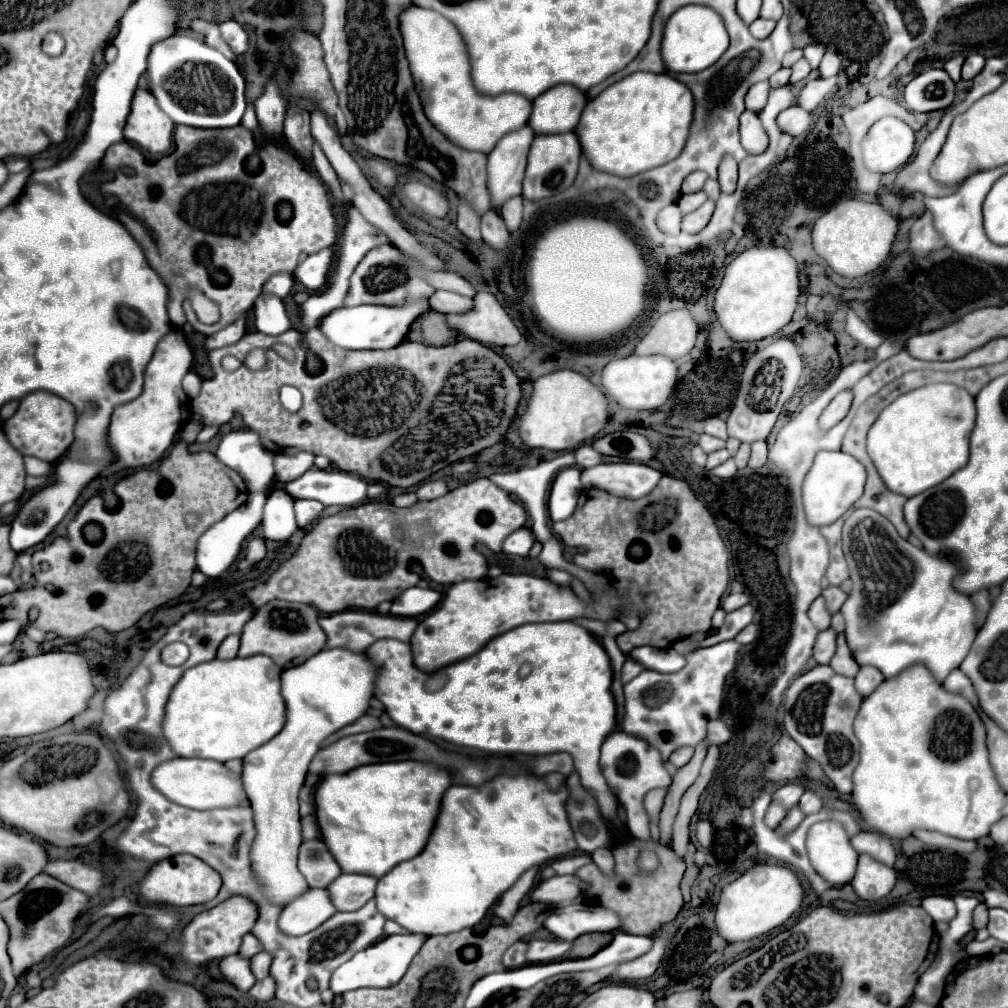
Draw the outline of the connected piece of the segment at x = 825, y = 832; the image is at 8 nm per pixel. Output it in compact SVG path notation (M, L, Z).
M837 820L817 822L809 830L807 852L813 868L835 886L847 884L855 874L859 854L851 848L851 836Z

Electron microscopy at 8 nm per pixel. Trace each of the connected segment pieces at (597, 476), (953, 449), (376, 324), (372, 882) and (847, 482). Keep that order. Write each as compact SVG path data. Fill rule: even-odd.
M619 462L619 464L599 464L581 472L581 482L585 488L601 488L613 496L621 498L643 498L659 482L663 474L647 464Z
M947 382L927 384L899 396L879 414L867 436L867 452L887 488L911 498L967 464L973 426L975 398L965 388Z
M429 298L413 300L413 304L403 306L353 306L353 308L339 308L333 310L329 316L321 320L323 334L337 346L347 350L387 350L395 348L403 342L409 326L427 310L431 308Z
M341 874L327 890L337 910L359 910L375 896L377 878L367 874Z
M817 452L815 462L803 482L803 506L809 524L813 526L827 526L839 520L857 500L863 496L867 472L859 460L845 452Z

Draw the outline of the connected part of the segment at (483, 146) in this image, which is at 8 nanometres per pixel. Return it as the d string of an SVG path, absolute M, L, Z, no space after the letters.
M411 6L401 16L401 34L409 68L423 100L423 110L437 130L453 144L489 154L491 148L509 132L523 128L531 116L531 100L521 94L505 92L499 96L479 94L471 80L469 52L459 30L439 12Z

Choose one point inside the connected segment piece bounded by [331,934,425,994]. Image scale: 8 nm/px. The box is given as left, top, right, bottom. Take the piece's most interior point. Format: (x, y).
(382, 965)

